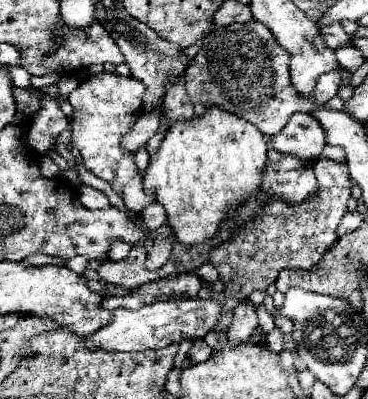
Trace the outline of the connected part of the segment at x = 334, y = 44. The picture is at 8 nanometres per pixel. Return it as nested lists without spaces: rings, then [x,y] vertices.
[[[330,25],[328,27],[328,33],[324,33],[322,39],[326,41],[326,45],[330,49],[338,49],[338,47],[350,45],[350,35],[342,29],[342,25]]]

